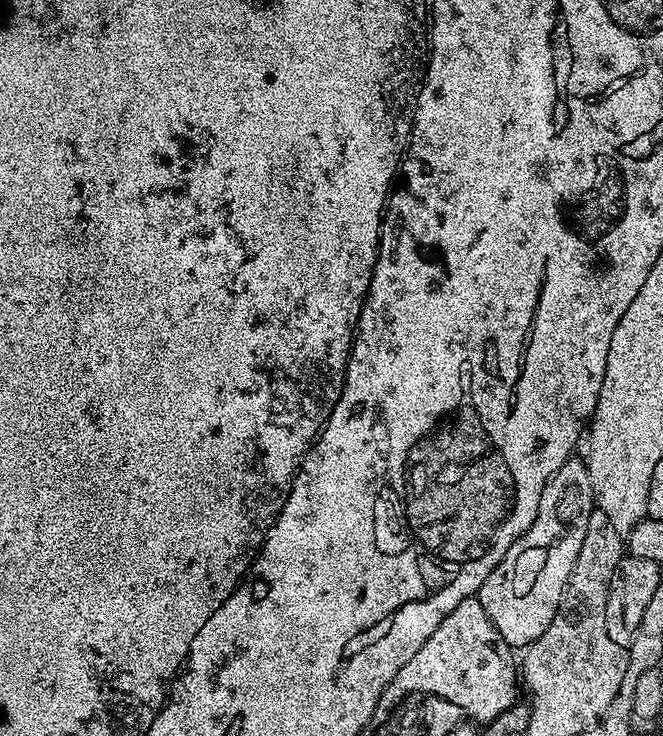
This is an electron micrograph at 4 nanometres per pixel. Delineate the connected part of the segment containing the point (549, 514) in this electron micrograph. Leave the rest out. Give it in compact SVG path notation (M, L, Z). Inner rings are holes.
M569 458L550 478L550 482L546 482L534 522L512 543L510 550L506 550L502 562L498 562L490 578L486 578L480 587L478 599L482 602L482 610L486 610L486 618L494 622L496 632L502 636L509 649L523 650L539 636L546 634L546 626L554 622L554 614L566 590L566 582L578 558L578 550L582 550L582 538L586 538L586 522L590 522L596 499L590 486L588 465L583 459L576 459Z

